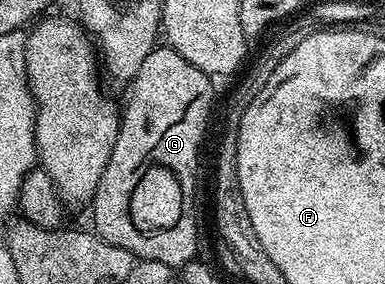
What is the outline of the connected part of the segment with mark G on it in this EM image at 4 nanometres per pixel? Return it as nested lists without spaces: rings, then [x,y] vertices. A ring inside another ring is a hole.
[[[157,47],[150,51],[150,55],[146,55],[146,59],[142,59],[142,67],[138,67],[136,76],[132,78],[130,82],[130,88],[132,90],[128,93],[128,102],[125,103],[124,109],[122,105],[122,116],[120,119],[120,131],[118,133],[118,139],[114,143],[114,151],[110,153],[110,163],[106,163],[106,171],[102,171],[102,179],[98,183],[98,191],[92,196],[92,203],[90,206],[90,212],[92,212],[92,225],[96,236],[101,237],[106,243],[110,243],[114,247],[122,247],[126,251],[132,253],[133,258],[140,261],[157,261],[163,265],[171,265],[173,267],[183,267],[187,261],[197,260],[198,253],[196,248],[199,247],[200,241],[196,238],[196,164],[200,161],[200,144],[204,141],[204,128],[208,125],[208,116],[212,113],[212,101],[214,101],[214,94],[211,91],[209,74],[198,71],[198,67],[194,67],[194,63],[186,63],[186,59],[182,59],[182,55],[178,55],[178,51],[174,51],[171,47]]]

